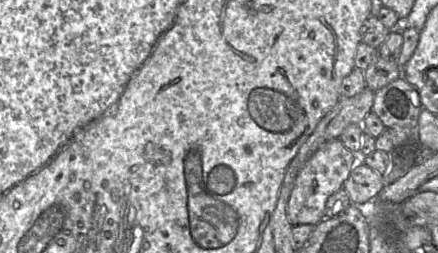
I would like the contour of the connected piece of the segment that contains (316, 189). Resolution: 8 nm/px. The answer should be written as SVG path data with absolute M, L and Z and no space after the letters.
M334 139L321 146L300 170L288 201L288 217L293 226L311 224L316 226L325 218L325 206L328 198L343 188L344 182L350 176L353 167L358 162L358 156L348 150L341 140Z

